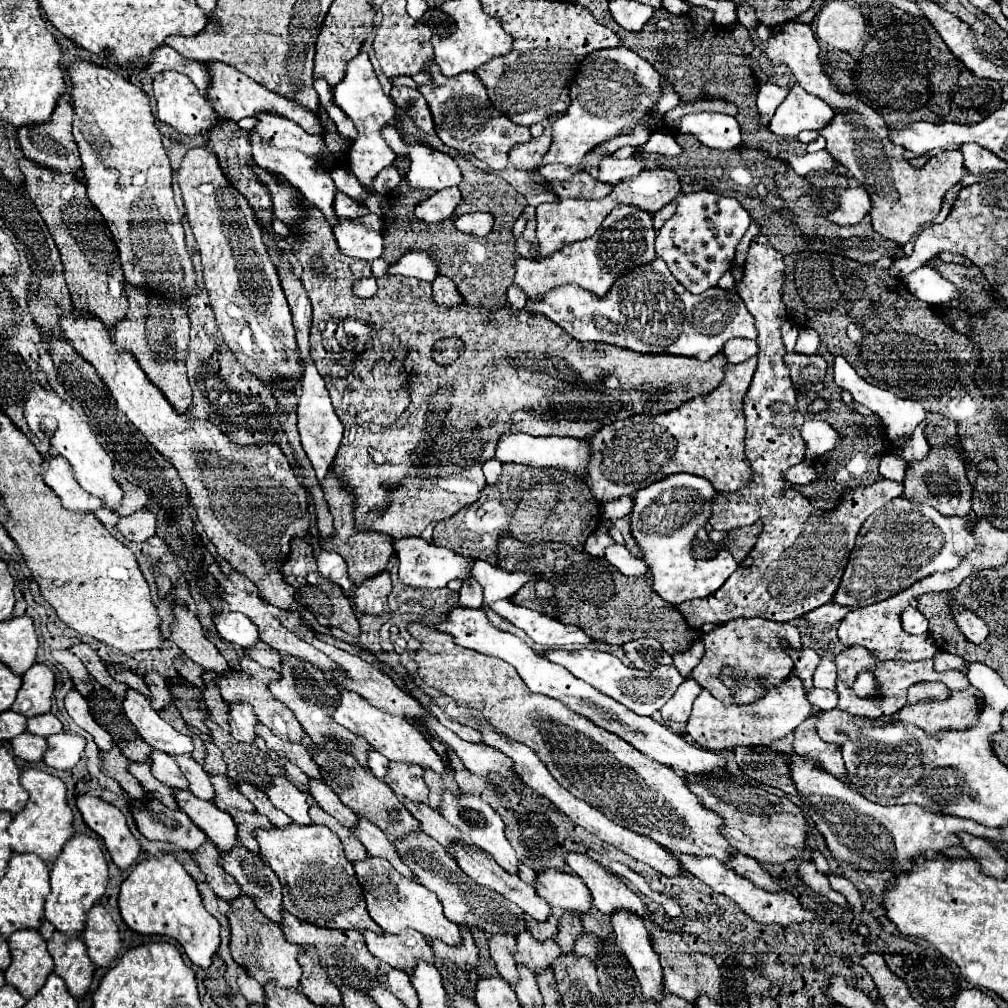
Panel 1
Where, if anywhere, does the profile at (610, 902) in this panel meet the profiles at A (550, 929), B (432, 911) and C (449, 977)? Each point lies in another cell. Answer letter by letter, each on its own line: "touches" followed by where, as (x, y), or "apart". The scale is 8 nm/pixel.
A: apart
B: apart
C: apart

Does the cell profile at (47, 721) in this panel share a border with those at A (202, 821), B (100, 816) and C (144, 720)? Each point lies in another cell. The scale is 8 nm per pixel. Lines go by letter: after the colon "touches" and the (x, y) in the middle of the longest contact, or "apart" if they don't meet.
A: apart
B: apart
C: apart

